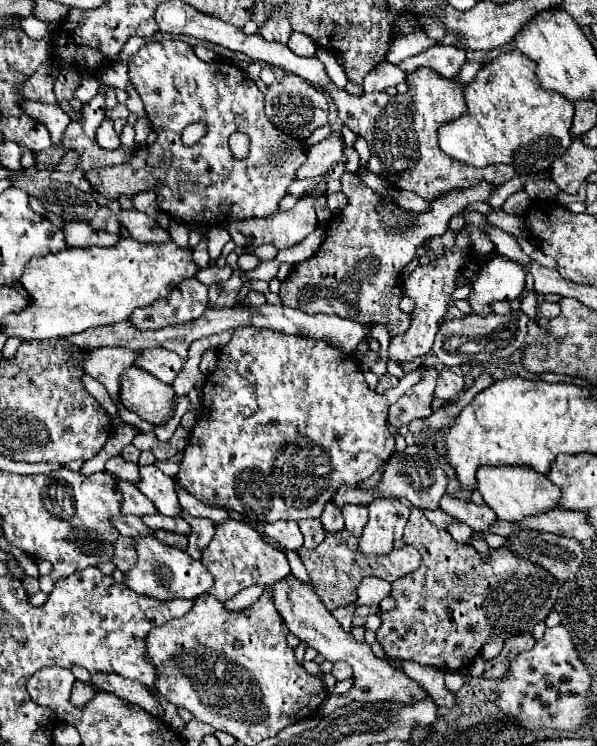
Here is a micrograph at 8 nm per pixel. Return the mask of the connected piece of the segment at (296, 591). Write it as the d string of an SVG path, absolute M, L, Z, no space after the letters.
M289 575L281 581L277 581L271 587L271 593L275 599L275 609L279 611L287 629L295 637L299 637L303 643L307 643L307 647L317 649L327 661L349 663L353 667L353 677L359 679L359 687L351 687L344 695L328 694L317 710L318 715L326 717L352 701L399 701L399 703L407 705L413 697L417 697L417 699L425 697L425 689L419 687L411 677L393 669L387 661L375 657L367 643L357 643L351 633L345 633L341 629L341 625L333 619L333 615L325 609L325 605L321 603L321 599L317 597L317 593L313 591L313 587L309 583L303 583L295 575Z

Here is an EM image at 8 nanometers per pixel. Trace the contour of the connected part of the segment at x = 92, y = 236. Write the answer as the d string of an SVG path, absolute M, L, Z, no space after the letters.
M77 221L65 223L61 231L65 235L67 247L93 247L93 245L111 247L119 239L119 235L113 235L107 231L95 231L89 223L77 223Z

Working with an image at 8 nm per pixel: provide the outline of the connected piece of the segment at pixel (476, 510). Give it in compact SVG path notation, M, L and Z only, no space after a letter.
M445 493L441 497L439 507L445 513L449 513L451 517L467 523L473 531L487 531L487 527L497 519L493 509L489 509L489 505L485 505L485 503L475 505L471 501L463 501L463 499L459 499L455 495L449 495L449 493Z

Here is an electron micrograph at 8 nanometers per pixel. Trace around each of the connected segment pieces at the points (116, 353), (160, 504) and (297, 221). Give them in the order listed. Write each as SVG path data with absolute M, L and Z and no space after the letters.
M99 347L95 351L87 351L85 359L79 361L79 367L105 385L111 399L119 403L119 379L121 373L133 365L137 359L137 351L119 349L119 347Z
M155 465L139 467L139 473L141 473L141 479L137 481L137 487L149 501L153 501L159 513L179 515L181 507L177 501L173 479L167 477L163 471L159 471Z
M321 181L317 185L313 185L297 203L293 209L285 211L285 213L275 213L269 215L265 219L243 219L243 221L227 221L225 229L229 231L231 239L235 245L239 247L247 247L247 245L261 245L261 243L271 243L277 249L287 249L295 243L299 243L301 239L305 239L311 231L315 231L317 227L317 217L315 217L315 203L319 197L323 197L327 191L327 181Z

